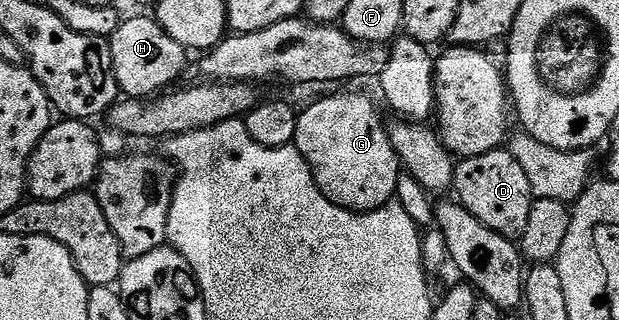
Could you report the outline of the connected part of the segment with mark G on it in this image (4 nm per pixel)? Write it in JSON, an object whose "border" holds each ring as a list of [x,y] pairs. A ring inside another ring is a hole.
{"border":[[[347,91],[344,95],[331,95],[328,99],[319,99],[298,112],[294,147],[305,157],[321,193],[329,197],[338,207],[350,211],[376,211],[396,198],[395,190],[399,187],[401,164],[399,155],[393,149],[388,124],[383,124],[375,103],[367,95],[358,95]]]}

